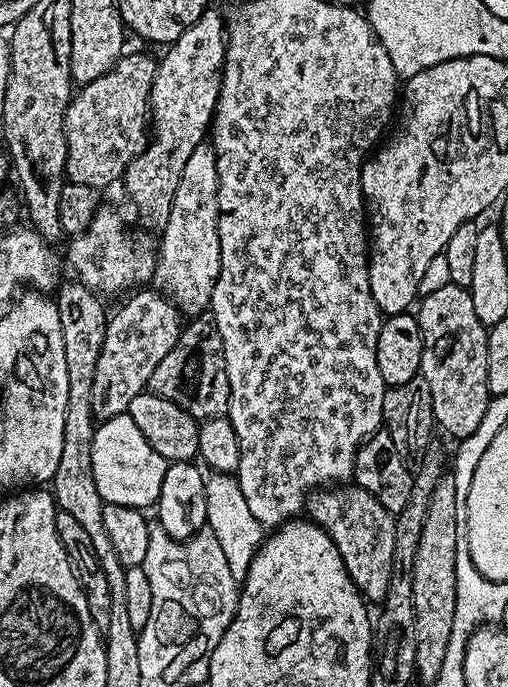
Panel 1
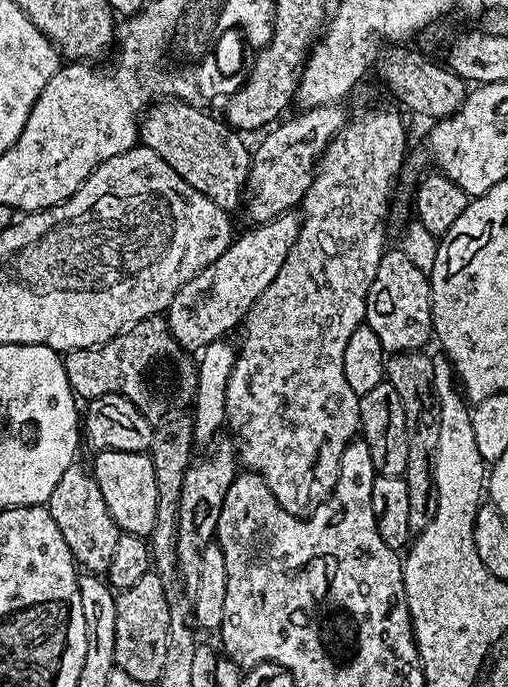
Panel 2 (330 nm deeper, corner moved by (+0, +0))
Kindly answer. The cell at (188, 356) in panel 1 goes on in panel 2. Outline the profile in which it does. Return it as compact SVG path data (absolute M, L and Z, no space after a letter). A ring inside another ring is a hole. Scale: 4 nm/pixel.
M157 314L125 328L105 344L63 353L62 359L66 378L81 401L118 394L134 402L147 420L159 422L173 410L187 409L193 403L197 361L188 356L191 355L170 334L167 319Z

